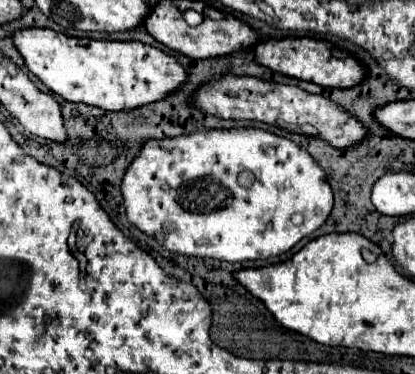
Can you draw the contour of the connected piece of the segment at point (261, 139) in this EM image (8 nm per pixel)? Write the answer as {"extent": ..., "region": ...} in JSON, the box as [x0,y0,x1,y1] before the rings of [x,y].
{"extent":[122,127,334,263],"region":[[[244,127],[148,141],[124,175],[122,195],[130,223],[166,249],[230,263],[268,259],[290,251],[302,237],[322,227],[334,207],[334,193],[324,169],[304,149],[286,137]]]}

